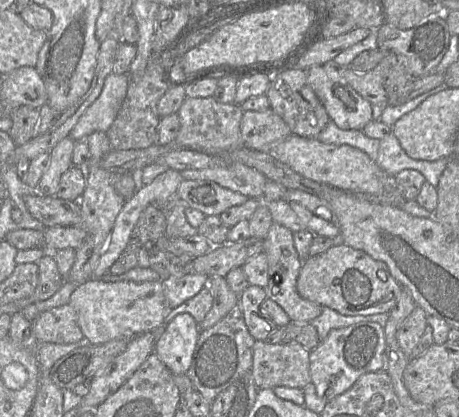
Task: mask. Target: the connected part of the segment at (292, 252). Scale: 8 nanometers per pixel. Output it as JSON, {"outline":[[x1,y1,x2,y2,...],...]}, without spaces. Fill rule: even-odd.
{"outline":[[272,223,263,240,263,252,267,256,269,281,266,289,267,298,275,301,287,313,291,322,311,322,322,312,323,307,315,302,304,299,296,289,297,278,303,260,299,257,293,240,293,232,277,223]]}

